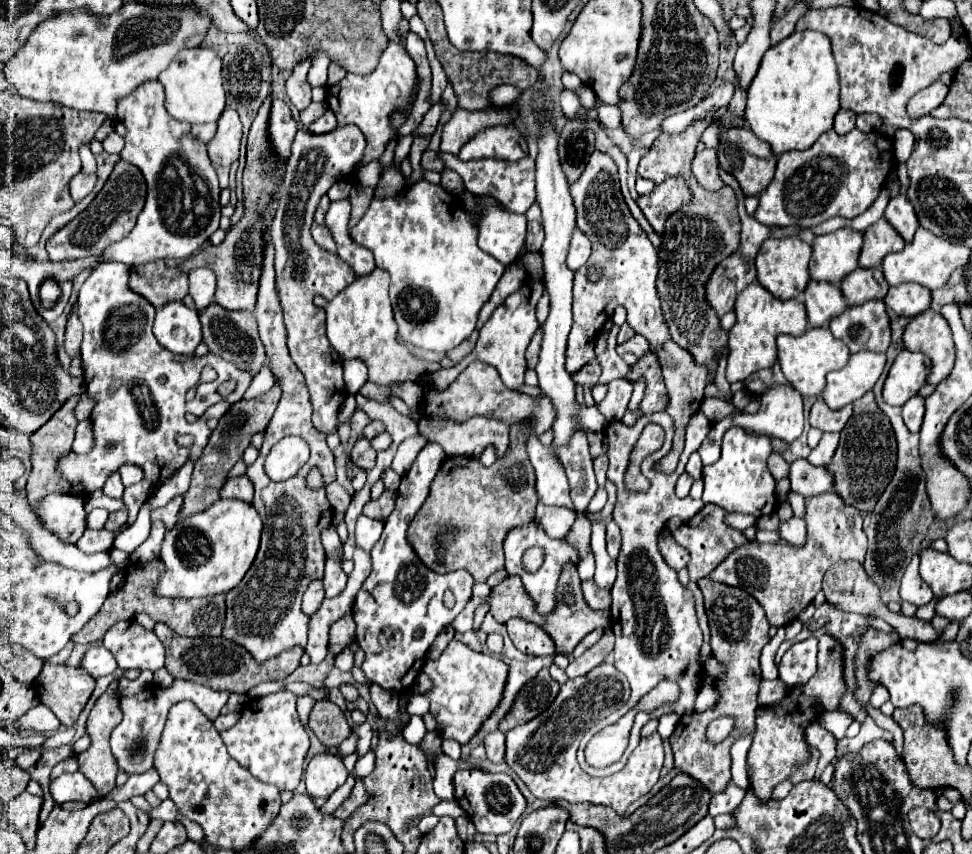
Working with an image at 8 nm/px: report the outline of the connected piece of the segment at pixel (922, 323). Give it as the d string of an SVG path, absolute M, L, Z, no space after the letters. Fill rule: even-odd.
M926 310L922 312L920 316L912 318L906 328L904 328L904 334L902 334L902 344L906 350L910 352L922 352L930 358L930 374L928 374L928 384L938 384L940 380L944 380L948 376L948 372L952 370L954 366L954 340L952 340L952 332L948 328L948 322L944 320L942 314L938 312L932 312L932 310Z

